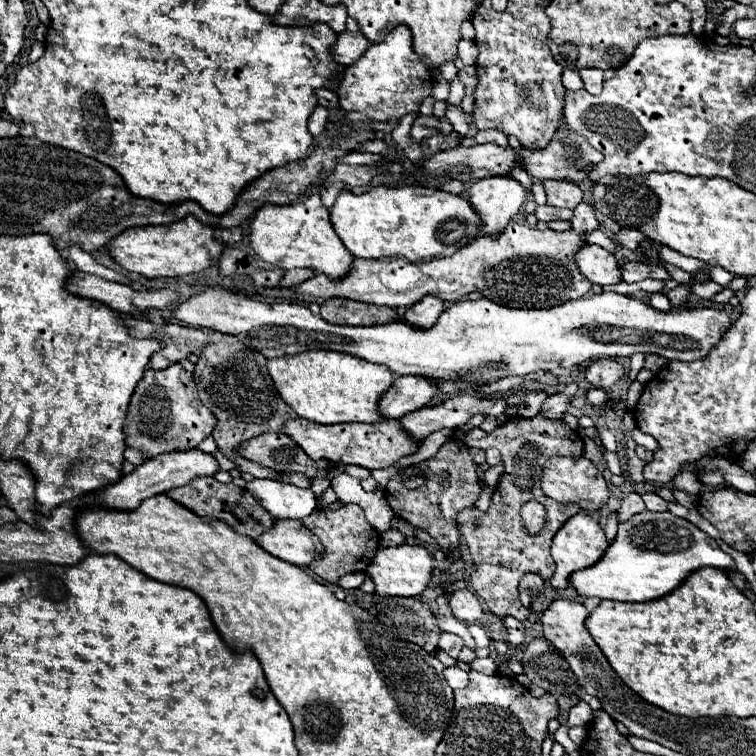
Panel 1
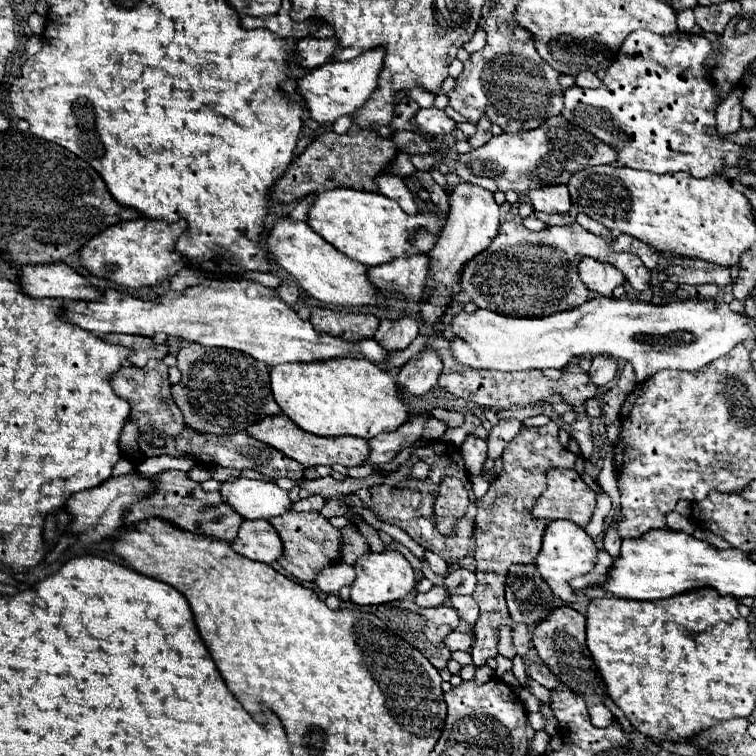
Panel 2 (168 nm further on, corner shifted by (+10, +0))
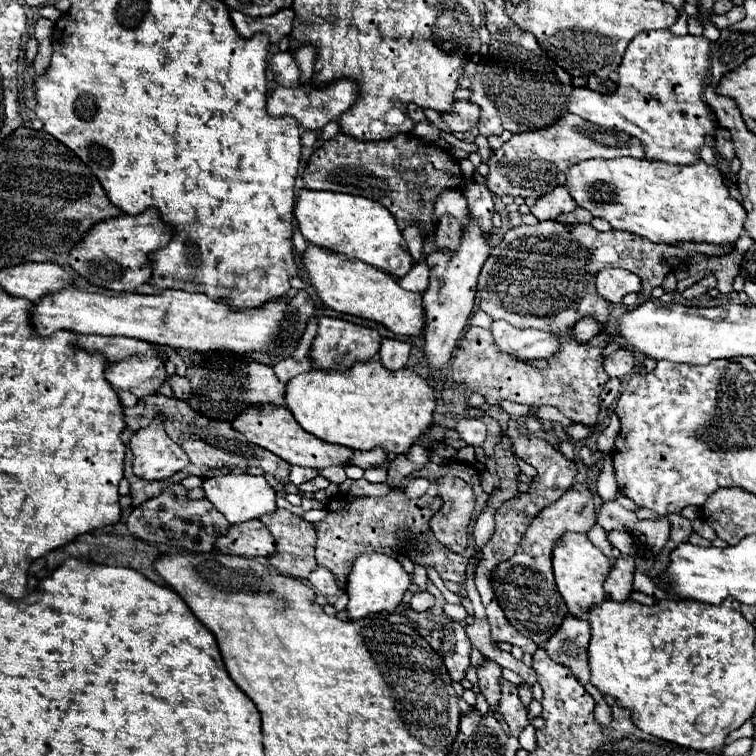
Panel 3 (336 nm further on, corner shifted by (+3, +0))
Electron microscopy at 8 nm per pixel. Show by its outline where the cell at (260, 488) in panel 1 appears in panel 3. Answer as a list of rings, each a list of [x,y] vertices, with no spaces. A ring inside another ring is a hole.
[[[250,474],[212,476],[204,480],[202,488],[206,492],[206,498],[228,518],[230,524],[254,520],[276,510],[276,490],[266,482],[264,476],[250,476]]]

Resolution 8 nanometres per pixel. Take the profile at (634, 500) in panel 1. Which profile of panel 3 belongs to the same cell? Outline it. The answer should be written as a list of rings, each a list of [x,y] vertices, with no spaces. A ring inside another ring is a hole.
[[[622,554],[604,582],[606,594],[614,600],[628,600],[628,594],[632,590],[632,574],[634,574],[634,558]]]

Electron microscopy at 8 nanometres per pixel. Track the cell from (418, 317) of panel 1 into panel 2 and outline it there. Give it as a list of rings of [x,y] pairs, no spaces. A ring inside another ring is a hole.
[[[401,318],[397,322],[391,320],[383,320],[375,332],[377,342],[385,348],[385,350],[405,350],[411,340],[417,336],[419,322],[413,318]]]

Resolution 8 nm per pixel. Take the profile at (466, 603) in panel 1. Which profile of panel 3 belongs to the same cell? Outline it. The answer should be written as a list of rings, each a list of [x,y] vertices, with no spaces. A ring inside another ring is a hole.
[[[416,592],[416,594],[412,596],[412,600],[410,600],[410,608],[412,608],[412,610],[418,610],[418,612],[428,610],[428,608],[432,608],[432,606],[434,606],[434,596],[432,596],[430,592]]]

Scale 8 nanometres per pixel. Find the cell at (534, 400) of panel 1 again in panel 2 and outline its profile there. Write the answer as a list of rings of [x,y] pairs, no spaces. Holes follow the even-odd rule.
[[[505,418],[497,426],[493,426],[491,432],[489,432],[489,440],[487,440],[487,444],[489,444],[489,458],[493,458],[493,460],[501,458],[503,448],[509,444],[509,440],[513,436],[517,436],[519,430],[521,430],[521,422],[515,420],[515,418]]]

